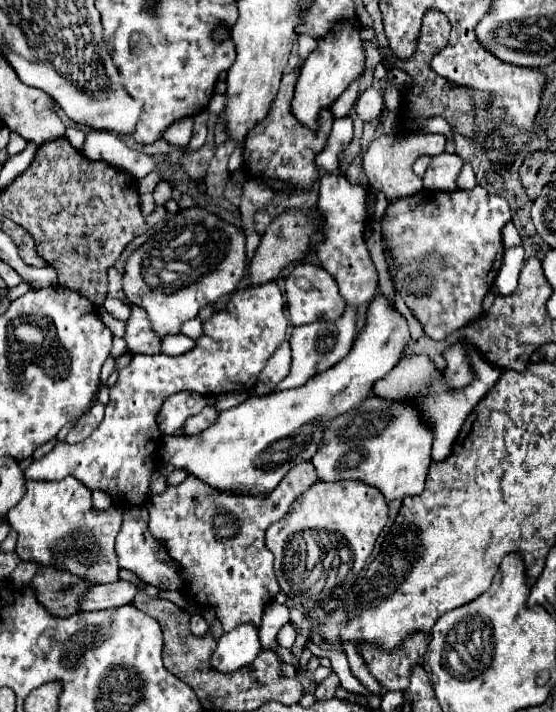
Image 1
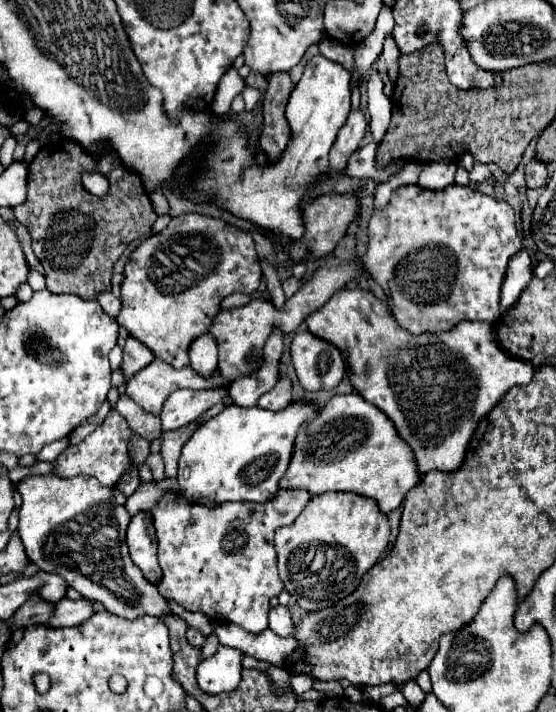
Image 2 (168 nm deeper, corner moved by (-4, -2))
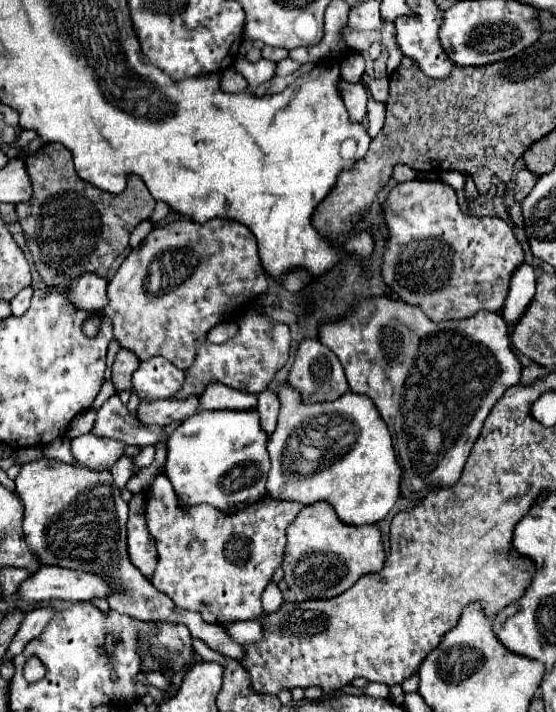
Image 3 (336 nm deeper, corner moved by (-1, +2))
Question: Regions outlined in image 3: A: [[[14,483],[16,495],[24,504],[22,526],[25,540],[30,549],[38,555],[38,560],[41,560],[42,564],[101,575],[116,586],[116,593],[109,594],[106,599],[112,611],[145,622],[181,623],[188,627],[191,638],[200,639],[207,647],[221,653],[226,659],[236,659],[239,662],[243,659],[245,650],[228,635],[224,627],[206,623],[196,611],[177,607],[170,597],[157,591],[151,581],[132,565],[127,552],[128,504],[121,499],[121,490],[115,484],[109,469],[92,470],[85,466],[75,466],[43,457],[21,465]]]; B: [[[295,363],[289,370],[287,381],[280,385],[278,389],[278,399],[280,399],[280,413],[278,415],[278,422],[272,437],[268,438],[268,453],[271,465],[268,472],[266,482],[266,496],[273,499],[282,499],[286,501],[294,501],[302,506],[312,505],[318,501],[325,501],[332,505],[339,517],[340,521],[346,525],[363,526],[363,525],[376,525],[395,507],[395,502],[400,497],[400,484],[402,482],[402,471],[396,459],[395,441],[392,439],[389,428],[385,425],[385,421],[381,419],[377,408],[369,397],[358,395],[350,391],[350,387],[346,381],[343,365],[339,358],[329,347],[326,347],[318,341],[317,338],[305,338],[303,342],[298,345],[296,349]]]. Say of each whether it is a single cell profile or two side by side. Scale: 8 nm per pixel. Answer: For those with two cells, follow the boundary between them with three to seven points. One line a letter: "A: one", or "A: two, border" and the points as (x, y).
A: one
B: two, border (286, 381), (298, 392), (300, 399), (306, 404), (330, 401), (347, 390), (349, 391)

